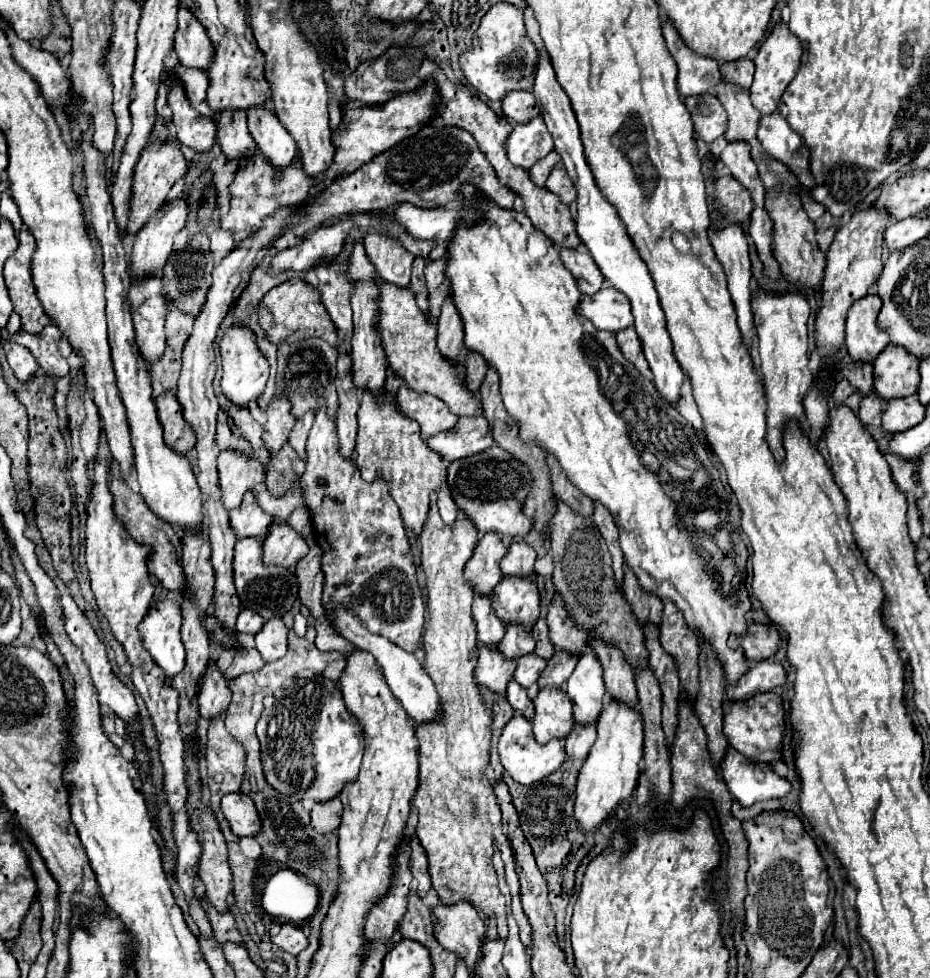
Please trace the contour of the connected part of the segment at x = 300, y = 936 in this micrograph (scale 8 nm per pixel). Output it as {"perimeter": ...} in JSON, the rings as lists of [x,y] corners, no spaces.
{"perimeter":[[[282,924],[280,932],[276,936],[272,936],[272,942],[292,956],[298,956],[308,946],[308,938],[294,924]]]}

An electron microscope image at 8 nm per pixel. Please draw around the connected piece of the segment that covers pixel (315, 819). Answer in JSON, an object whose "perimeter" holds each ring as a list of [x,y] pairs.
{"perimeter":[[[332,798],[328,802],[316,802],[312,808],[312,826],[316,832],[334,832],[340,826],[342,802],[340,798]]]}

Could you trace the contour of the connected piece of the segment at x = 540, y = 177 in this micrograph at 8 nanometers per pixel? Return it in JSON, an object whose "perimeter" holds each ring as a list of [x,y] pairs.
{"perimeter":[[[552,150],[548,156],[544,156],[542,160],[538,160],[528,172],[530,172],[530,178],[536,186],[544,186],[546,184],[546,178],[550,174],[550,170],[560,162],[560,156],[556,150]]]}

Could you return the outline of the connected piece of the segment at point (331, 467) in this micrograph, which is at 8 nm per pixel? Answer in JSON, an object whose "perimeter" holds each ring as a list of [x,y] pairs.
{"perimeter":[[[326,408],[316,412],[308,436],[308,460],[302,484],[312,512],[312,532],[322,548],[322,606],[326,616],[330,618],[334,608],[344,604],[360,616],[370,632],[418,654],[426,602],[412,564],[400,510],[388,494],[388,484],[382,476],[376,476],[374,482],[364,482],[356,462],[340,454],[336,420],[326,414]]]}

